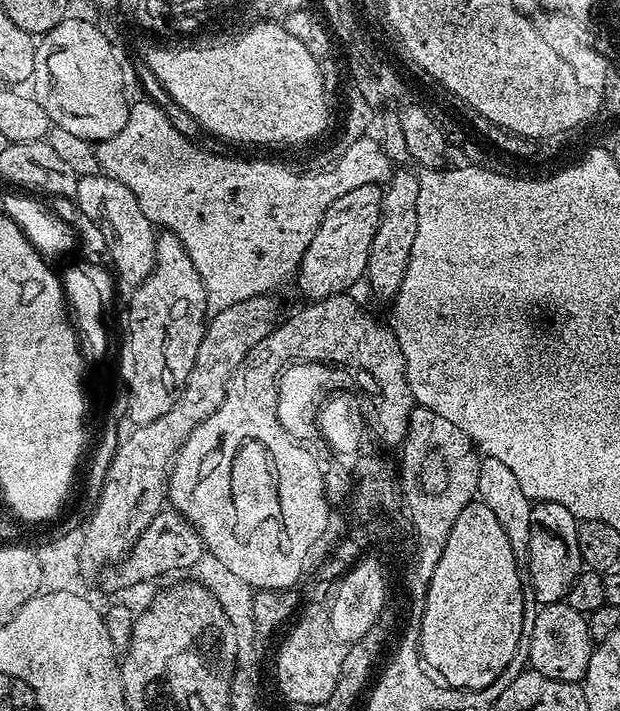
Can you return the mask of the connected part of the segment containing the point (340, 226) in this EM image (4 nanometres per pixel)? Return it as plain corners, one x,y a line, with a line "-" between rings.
379,184
354,186
354,190
346,190
342,198
334,198
334,202
326,210
306,254
300,260
298,277
300,276
300,292
308,296
309,301
324,300
328,296
347,293
348,288
355,286
359,280
365,279
370,258
370,246
374,242
374,234
378,230
380,211
382,210
384,192

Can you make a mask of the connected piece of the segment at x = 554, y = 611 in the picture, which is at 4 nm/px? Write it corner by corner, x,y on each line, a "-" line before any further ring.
546,604
530,620
530,658
531,671
546,674
558,682
580,684
590,666
594,641
590,638
586,616
567,604

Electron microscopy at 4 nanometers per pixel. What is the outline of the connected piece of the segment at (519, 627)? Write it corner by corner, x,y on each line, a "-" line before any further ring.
479,498
473,499
472,503
466,506
466,510
458,514
458,519
454,522
454,530
450,530
450,538
446,538
446,550
442,550
442,558
438,558
438,566
434,566
434,578
430,578
428,593
424,596
424,613
420,616
420,655
425,665
449,688
464,688
467,692
489,688
498,678
498,674
502,674
502,670
510,666
510,658
514,658
514,650
518,650
518,642
521,636
525,635
524,589
525,585
518,578
518,566
514,558
514,550
510,550
510,538
506,538
506,530
502,530
490,506
483,504

